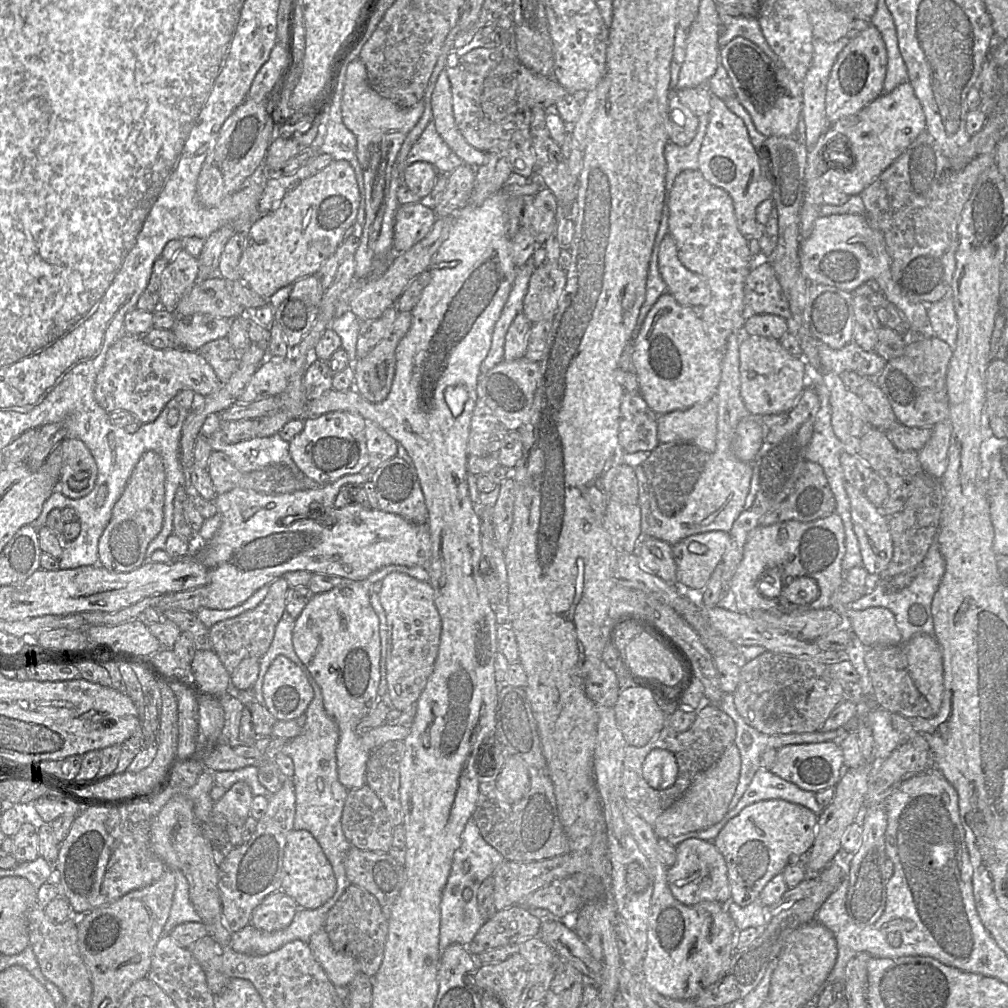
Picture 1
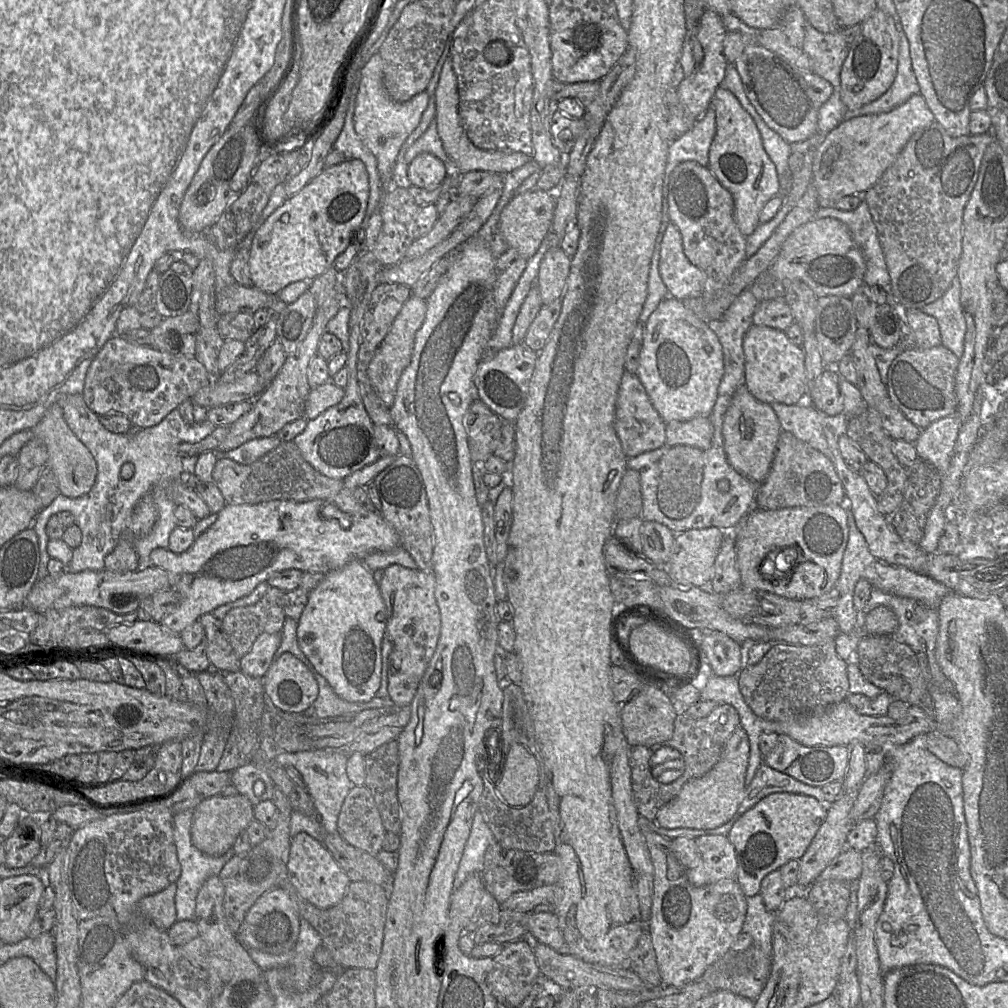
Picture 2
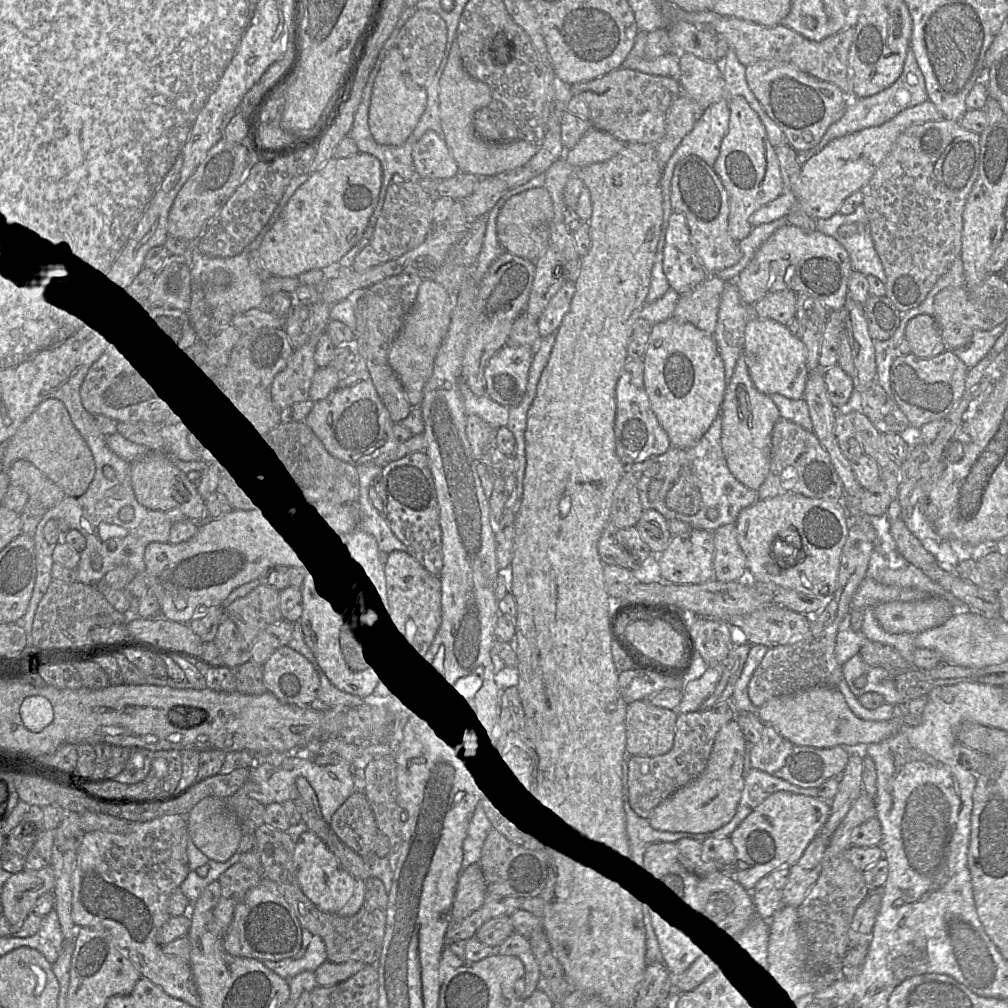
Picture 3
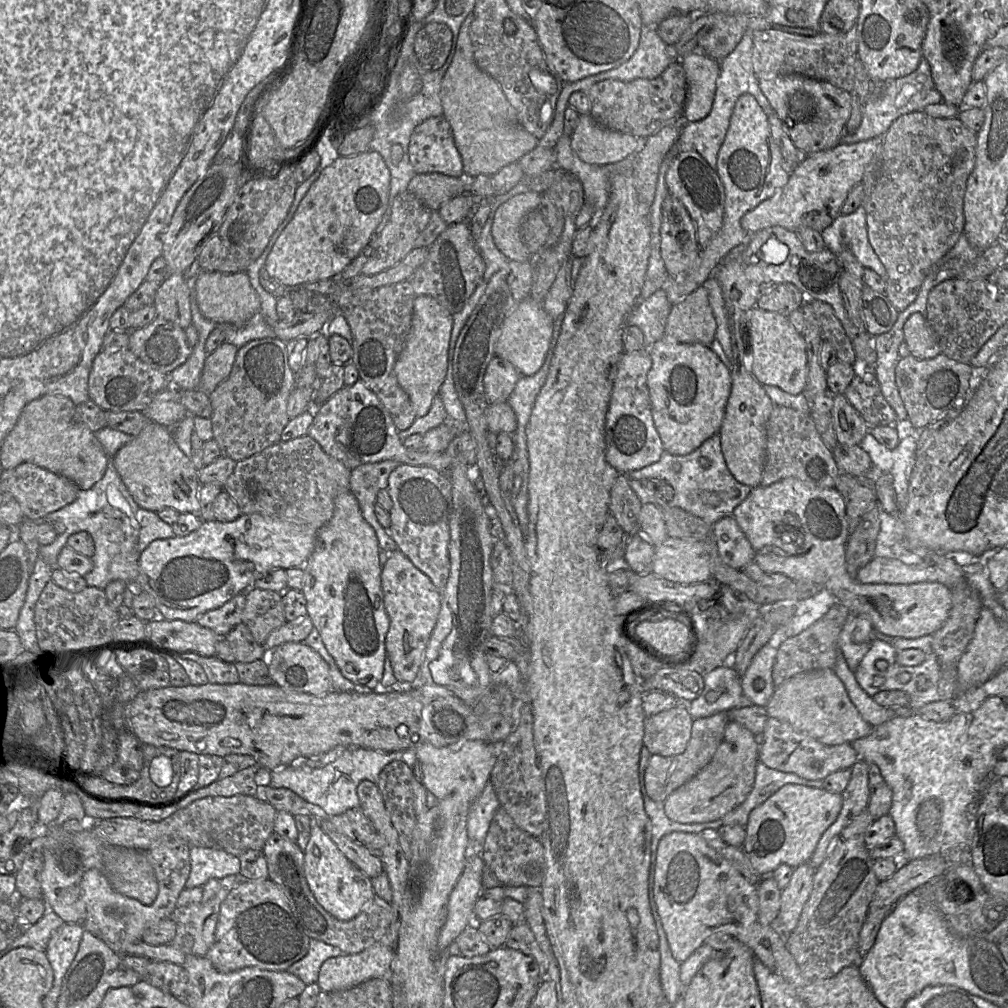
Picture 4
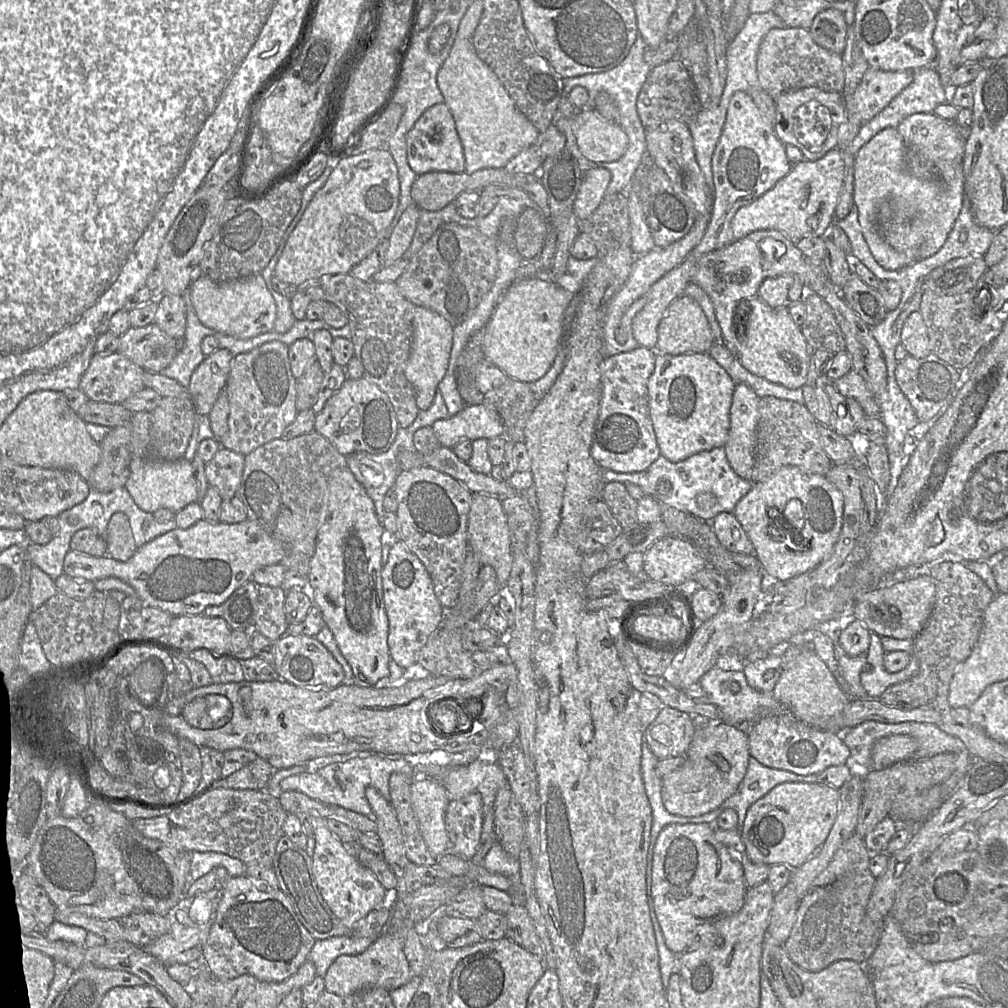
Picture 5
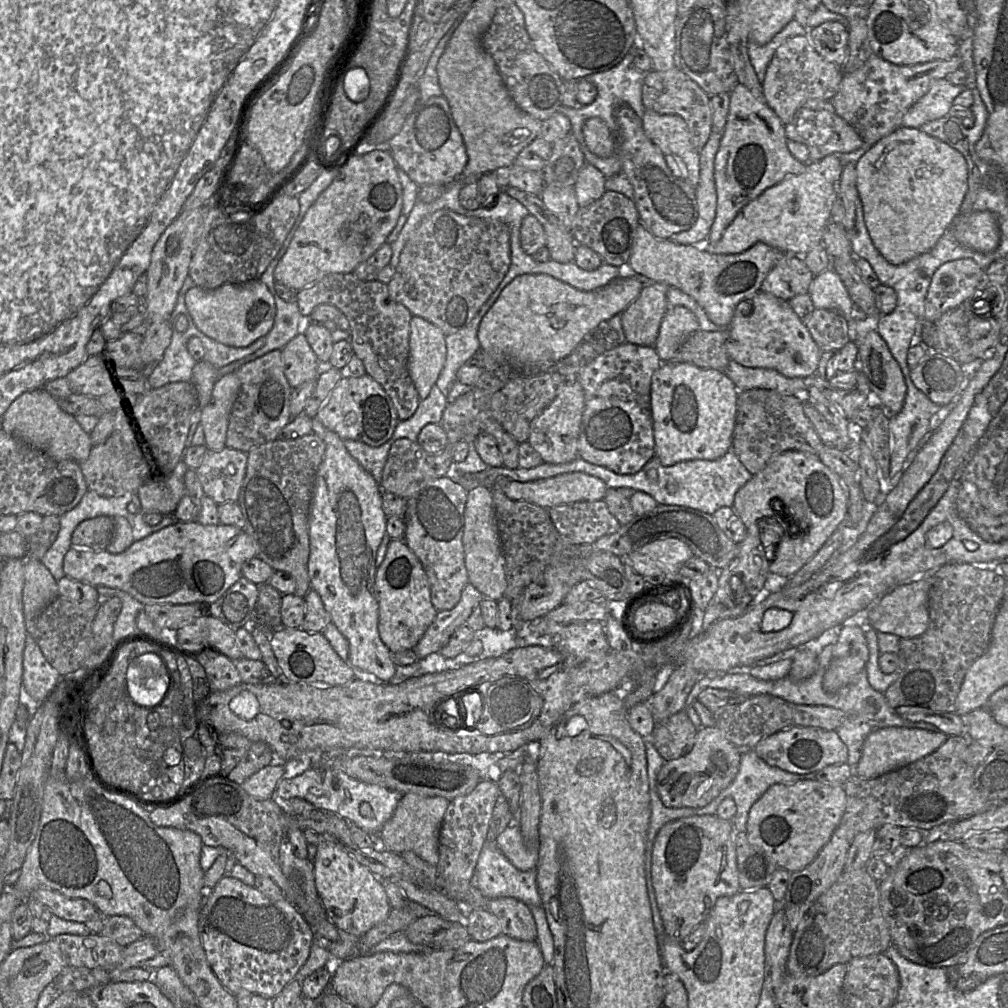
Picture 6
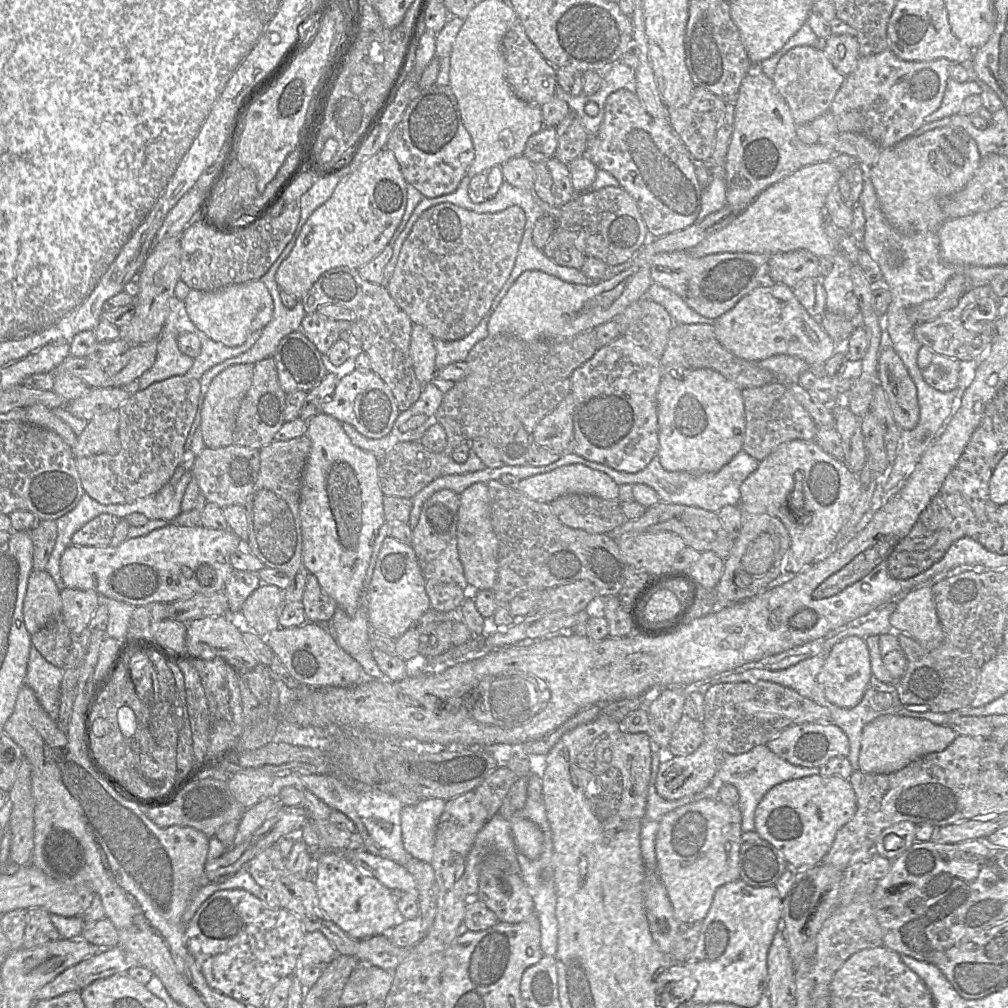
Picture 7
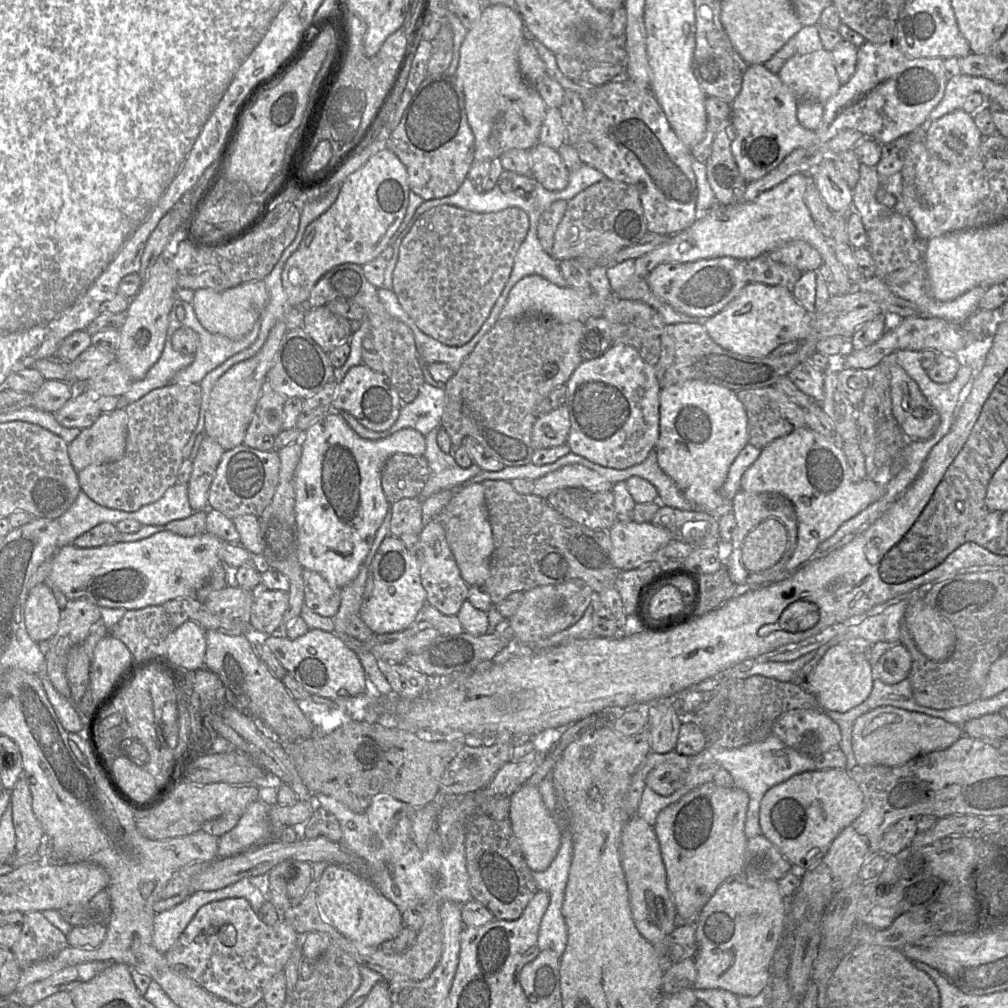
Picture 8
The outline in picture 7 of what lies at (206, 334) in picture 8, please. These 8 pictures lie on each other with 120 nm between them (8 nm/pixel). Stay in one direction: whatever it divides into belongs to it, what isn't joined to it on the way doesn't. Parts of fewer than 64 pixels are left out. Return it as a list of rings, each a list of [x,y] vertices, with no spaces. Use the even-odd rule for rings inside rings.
[[[199,330],[200,354],[194,358],[193,365],[185,376],[200,380],[203,374],[214,366],[248,351],[259,339],[260,334],[261,331],[254,331],[242,345],[228,347],[220,342],[213,341]]]

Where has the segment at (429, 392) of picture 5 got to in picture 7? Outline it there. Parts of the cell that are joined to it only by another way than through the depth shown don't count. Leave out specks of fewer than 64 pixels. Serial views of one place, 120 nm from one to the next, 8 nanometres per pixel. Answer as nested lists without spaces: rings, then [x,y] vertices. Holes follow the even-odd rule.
[[[413,324],[410,354],[413,369],[422,386],[430,383],[436,376],[436,349],[434,337],[420,324]]]

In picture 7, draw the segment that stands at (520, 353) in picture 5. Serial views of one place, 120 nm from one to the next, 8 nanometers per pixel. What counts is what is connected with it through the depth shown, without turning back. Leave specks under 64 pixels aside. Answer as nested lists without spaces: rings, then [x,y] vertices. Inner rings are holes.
[[[639,250],[632,259],[632,266],[607,281],[590,285],[575,284],[563,281],[539,270],[524,271],[509,288],[488,322],[488,334],[491,336],[508,334],[525,341],[539,339],[568,339],[584,331],[611,321],[629,305],[645,296],[653,283],[651,279],[648,256]]]

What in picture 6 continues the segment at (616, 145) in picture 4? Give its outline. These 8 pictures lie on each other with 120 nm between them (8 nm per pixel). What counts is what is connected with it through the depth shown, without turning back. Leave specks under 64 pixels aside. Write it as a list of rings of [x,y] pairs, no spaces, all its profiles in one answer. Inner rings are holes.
[[[599,117],[586,120],[582,127],[587,148],[601,158],[610,157],[616,150],[616,139]]]

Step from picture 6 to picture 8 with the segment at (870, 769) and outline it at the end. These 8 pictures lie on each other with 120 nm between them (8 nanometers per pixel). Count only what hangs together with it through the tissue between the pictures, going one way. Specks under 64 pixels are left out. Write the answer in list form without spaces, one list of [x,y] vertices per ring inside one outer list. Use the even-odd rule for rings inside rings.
[[[882,706],[861,715],[854,723],[852,745],[859,766],[902,766],[910,760],[949,748],[963,731],[960,725],[924,713]]]

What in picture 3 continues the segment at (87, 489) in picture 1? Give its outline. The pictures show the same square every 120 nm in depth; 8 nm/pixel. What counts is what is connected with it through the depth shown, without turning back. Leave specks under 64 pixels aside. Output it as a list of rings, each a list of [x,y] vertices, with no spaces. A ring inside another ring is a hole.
[[[55,397],[41,402],[7,441],[3,470],[8,471],[19,459],[31,462],[66,496],[71,497],[79,497],[86,492],[96,470],[92,451],[74,426],[65,404]]]

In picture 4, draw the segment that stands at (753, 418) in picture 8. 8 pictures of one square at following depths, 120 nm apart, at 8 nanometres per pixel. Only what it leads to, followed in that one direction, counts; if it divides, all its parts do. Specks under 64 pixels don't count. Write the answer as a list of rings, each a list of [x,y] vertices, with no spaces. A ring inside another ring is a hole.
[[[774,405],[766,424],[766,461],[761,486],[793,477],[817,488],[834,488],[840,471],[830,450],[819,435],[810,414]]]

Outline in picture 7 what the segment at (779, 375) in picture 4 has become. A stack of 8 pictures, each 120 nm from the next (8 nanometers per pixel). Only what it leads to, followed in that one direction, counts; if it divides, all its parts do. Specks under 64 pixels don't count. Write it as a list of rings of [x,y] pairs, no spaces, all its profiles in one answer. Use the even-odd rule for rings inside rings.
[[[764,282],[742,297],[732,309],[715,319],[713,326],[717,340],[725,349],[738,358],[751,362],[784,354],[798,357],[809,365],[825,364],[837,347],[820,325],[819,319],[811,317],[793,294],[792,288],[782,283]]]

